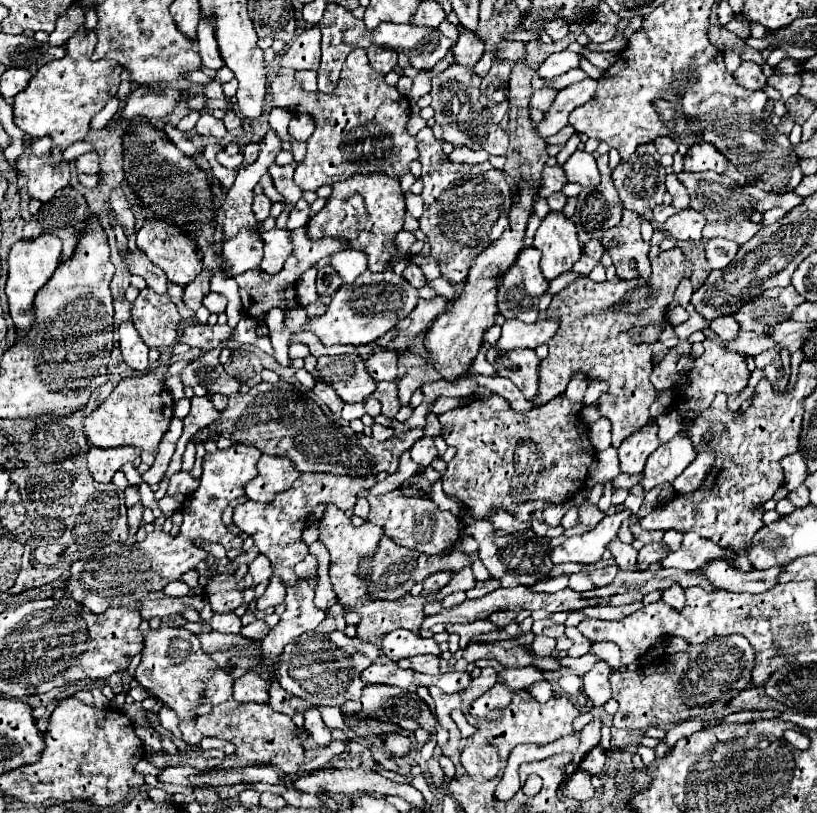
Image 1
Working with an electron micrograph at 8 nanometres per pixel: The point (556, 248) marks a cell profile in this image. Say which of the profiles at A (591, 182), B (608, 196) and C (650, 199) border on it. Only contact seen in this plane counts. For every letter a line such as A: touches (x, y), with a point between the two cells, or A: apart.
A: apart
B: touches (577, 232)
C: apart

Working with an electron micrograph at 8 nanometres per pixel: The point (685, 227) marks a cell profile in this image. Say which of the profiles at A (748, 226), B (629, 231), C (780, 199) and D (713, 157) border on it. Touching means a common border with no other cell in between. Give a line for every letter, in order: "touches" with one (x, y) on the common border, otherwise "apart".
A: touches (701, 231)
B: apart
C: touches (700, 212)
D: apart

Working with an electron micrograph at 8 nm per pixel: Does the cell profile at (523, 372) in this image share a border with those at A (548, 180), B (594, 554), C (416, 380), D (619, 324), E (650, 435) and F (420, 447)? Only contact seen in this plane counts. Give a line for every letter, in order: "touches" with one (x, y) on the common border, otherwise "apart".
A: apart
B: apart
C: apart
D: touches (518, 387)
E: apart
F: apart

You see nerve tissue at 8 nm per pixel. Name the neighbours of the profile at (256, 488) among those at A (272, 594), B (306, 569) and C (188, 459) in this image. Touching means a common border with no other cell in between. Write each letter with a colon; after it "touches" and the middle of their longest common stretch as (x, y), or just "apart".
A: apart
B: apart
C: apart

